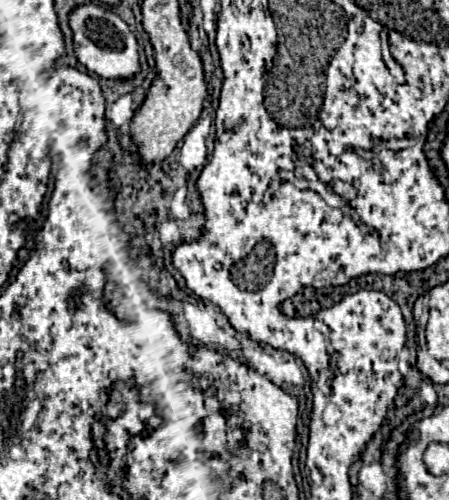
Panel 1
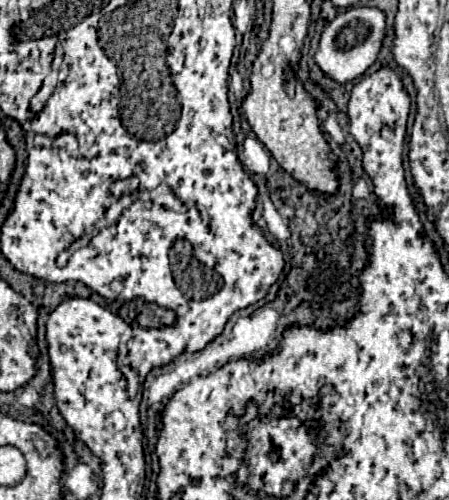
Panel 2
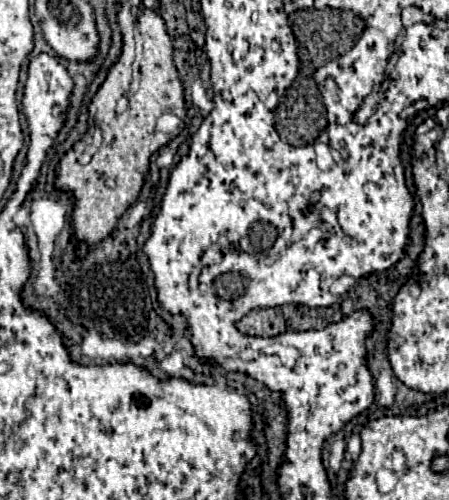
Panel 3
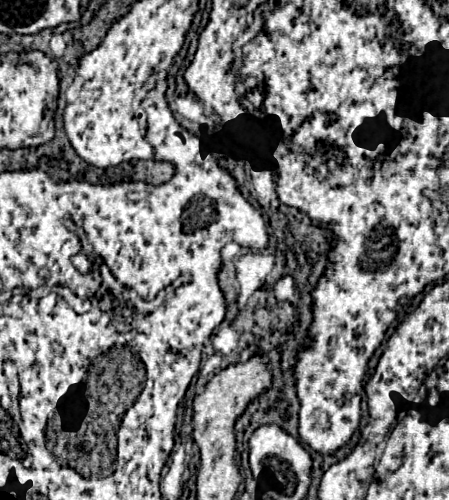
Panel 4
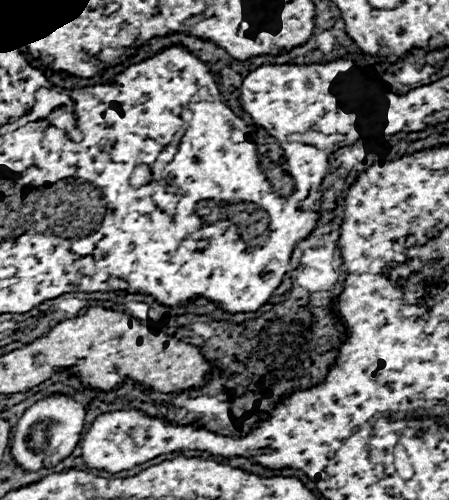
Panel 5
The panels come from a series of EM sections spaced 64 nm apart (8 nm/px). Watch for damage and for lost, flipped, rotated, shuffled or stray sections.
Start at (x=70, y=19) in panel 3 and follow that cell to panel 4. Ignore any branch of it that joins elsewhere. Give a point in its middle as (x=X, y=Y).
(x=281, y=467)

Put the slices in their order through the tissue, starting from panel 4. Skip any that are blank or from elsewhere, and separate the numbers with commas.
4, 1, 2, 5, 3

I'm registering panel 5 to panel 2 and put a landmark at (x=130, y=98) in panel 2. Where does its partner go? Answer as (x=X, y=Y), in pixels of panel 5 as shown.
(x=55, y=193)

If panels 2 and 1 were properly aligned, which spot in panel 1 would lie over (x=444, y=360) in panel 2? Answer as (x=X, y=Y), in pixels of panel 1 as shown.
(x=7, y=368)

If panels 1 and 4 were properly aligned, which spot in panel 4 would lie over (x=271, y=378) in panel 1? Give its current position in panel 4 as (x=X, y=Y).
(x=212, y=106)

